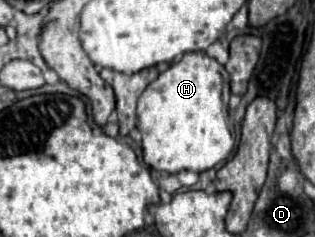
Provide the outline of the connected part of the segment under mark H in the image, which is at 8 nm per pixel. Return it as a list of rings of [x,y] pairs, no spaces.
[[[204,51],[184,53],[180,61],[174,61],[164,73],[160,73],[140,95],[136,109],[136,127],[142,135],[144,163],[160,173],[178,173],[182,169],[202,173],[226,161],[234,149],[234,137],[228,129],[228,109],[222,101],[224,67],[208,57]]]

